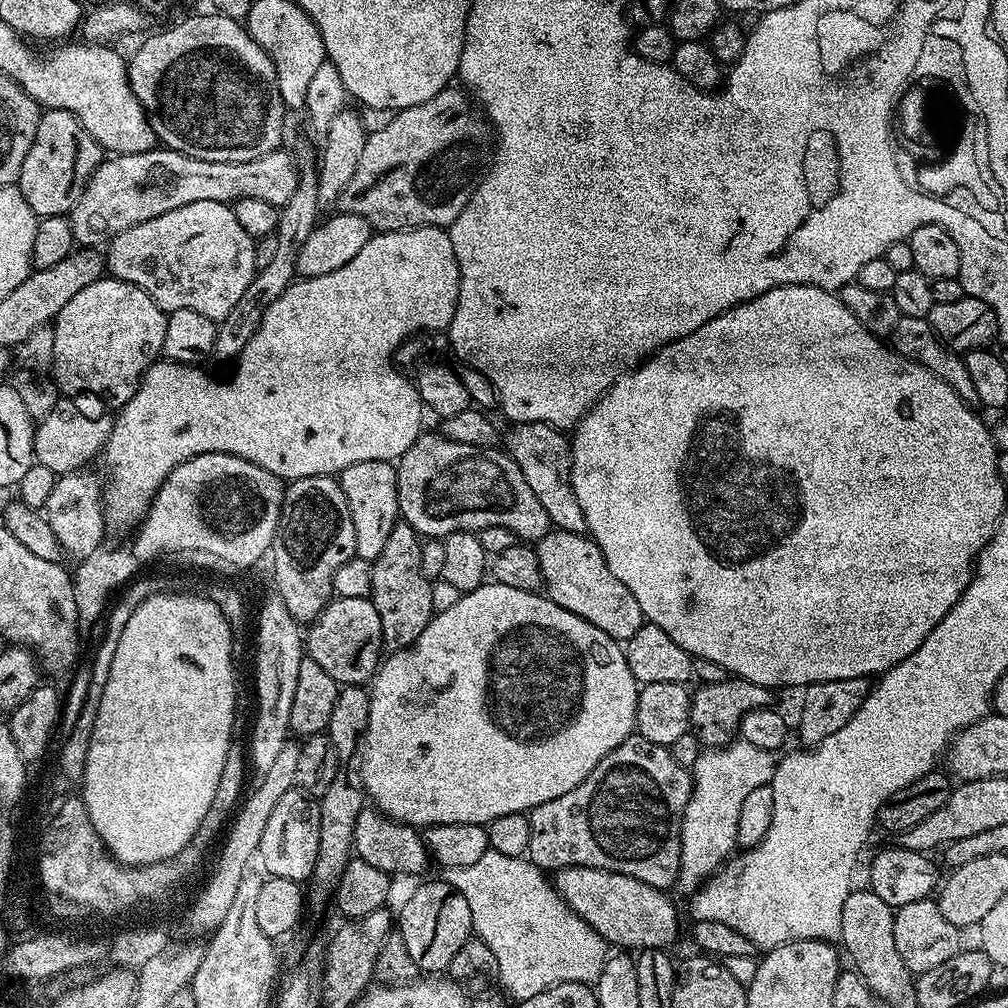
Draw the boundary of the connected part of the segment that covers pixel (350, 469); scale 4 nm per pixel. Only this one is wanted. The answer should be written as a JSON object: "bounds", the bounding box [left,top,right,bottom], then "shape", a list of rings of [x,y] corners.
{"bounds":[338,460,401,561],"shape":[[[386,460],[354,462],[354,466],[346,466],[338,474],[338,479],[342,494],[346,494],[346,506],[350,506],[350,518],[354,520],[356,555],[374,561],[382,554],[387,538],[401,519],[395,467]]]}

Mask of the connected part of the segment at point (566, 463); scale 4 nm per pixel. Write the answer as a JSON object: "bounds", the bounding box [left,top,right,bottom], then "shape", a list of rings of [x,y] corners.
{"bounds":[502,422,586,533],"shape":[[[542,422],[513,423],[509,432],[502,436],[502,444],[518,470],[522,470],[522,478],[526,478],[526,486],[534,490],[534,498],[542,502],[546,509],[549,525],[553,529],[583,533],[586,529],[586,518],[582,514],[582,506],[578,506],[578,498],[574,498],[574,486],[570,482],[572,469],[572,449],[570,440],[561,429]]]}

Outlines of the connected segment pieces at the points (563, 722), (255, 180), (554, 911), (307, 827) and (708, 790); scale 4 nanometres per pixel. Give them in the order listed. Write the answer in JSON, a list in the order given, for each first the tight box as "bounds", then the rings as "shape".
[{"bounds":[358,582,640,830],"shape":[[[485,582],[473,592],[463,593],[456,598],[449,608],[440,608],[413,644],[393,651],[388,657],[376,669],[376,675],[370,681],[370,718],[358,752],[360,783],[367,799],[384,815],[402,824],[411,824],[417,830],[427,830],[433,824],[487,826],[494,818],[502,818],[502,814],[527,814],[542,802],[562,798],[562,794],[570,794],[574,786],[581,784],[590,770],[594,770],[594,766],[598,766],[598,762],[610,754],[610,750],[633,735],[636,726],[640,688],[634,674],[630,674],[621,641],[610,638],[610,634],[598,630],[598,626],[590,626],[590,622],[556,605],[540,592],[514,590],[514,586]]]},{"bounds":[70,146,300,248],"shape":[[[163,146],[138,154],[109,155],[101,160],[82,198],[78,198],[72,208],[70,219],[73,241],[85,248],[107,245],[118,234],[122,234],[122,230],[130,230],[130,226],[138,226],[142,222],[150,222],[150,218],[158,218],[158,214],[178,210],[178,206],[190,206],[190,202],[222,202],[231,206],[242,198],[258,198],[258,202],[270,202],[270,206],[279,210],[290,202],[290,196],[294,194],[300,177],[300,173],[296,171],[293,153],[284,151],[262,154],[262,158],[254,158],[250,162],[206,162],[202,158],[187,156]]]},{"bounds":[446,850,610,1002],"shape":[[[489,850],[473,862],[471,866],[447,869],[446,879],[462,898],[466,898],[466,906],[470,906],[472,931],[486,946],[490,946],[490,954],[494,954],[495,975],[500,975],[500,984],[513,996],[516,1002],[526,998],[534,998],[534,994],[542,994],[550,986],[558,982],[582,982],[595,985],[602,974],[602,966],[608,961],[610,945],[603,940],[587,922],[578,918],[572,907],[560,899],[553,881],[548,880],[543,871],[524,856],[498,854]]]},{"bounds":[258,790,320,881],"shape":[[[293,790],[278,798],[278,806],[270,813],[270,822],[262,830],[258,860],[264,863],[263,871],[268,876],[307,881],[312,875],[318,858],[318,826],[320,806],[313,797]]]},{"bounds":[678,738,777,894],"shape":[[[739,738],[715,750],[701,751],[690,769],[692,793],[680,827],[680,879],[678,888],[691,894],[733,855],[737,847],[738,818],[742,805],[758,786],[771,784],[777,757]]]}]

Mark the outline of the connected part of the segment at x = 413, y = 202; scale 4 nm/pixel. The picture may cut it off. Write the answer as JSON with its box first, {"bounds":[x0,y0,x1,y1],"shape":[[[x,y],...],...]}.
{"bounds":[338,86,494,232],"shape":[[[456,86],[443,88],[434,98],[422,102],[418,106],[399,109],[395,113],[393,120],[385,122],[381,128],[371,129],[366,138],[366,146],[362,146],[362,159],[358,161],[358,170],[354,170],[354,178],[342,190],[338,201],[338,208],[341,212],[358,214],[370,222],[370,226],[376,232],[400,232],[403,228],[442,228],[447,229],[458,218],[458,214],[466,206],[466,202],[474,194],[474,190],[479,186],[480,181],[489,167],[494,156],[494,129],[488,123],[483,111],[474,106],[467,91]]]}

